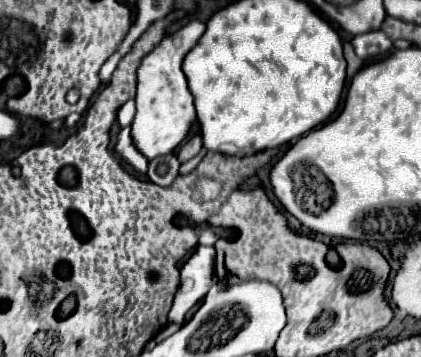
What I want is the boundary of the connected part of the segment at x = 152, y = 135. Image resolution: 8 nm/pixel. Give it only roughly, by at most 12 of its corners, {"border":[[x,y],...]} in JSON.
{"border":[[188,23],[138,69],[132,139],[172,153],[196,119],[182,71],[204,35]]}

